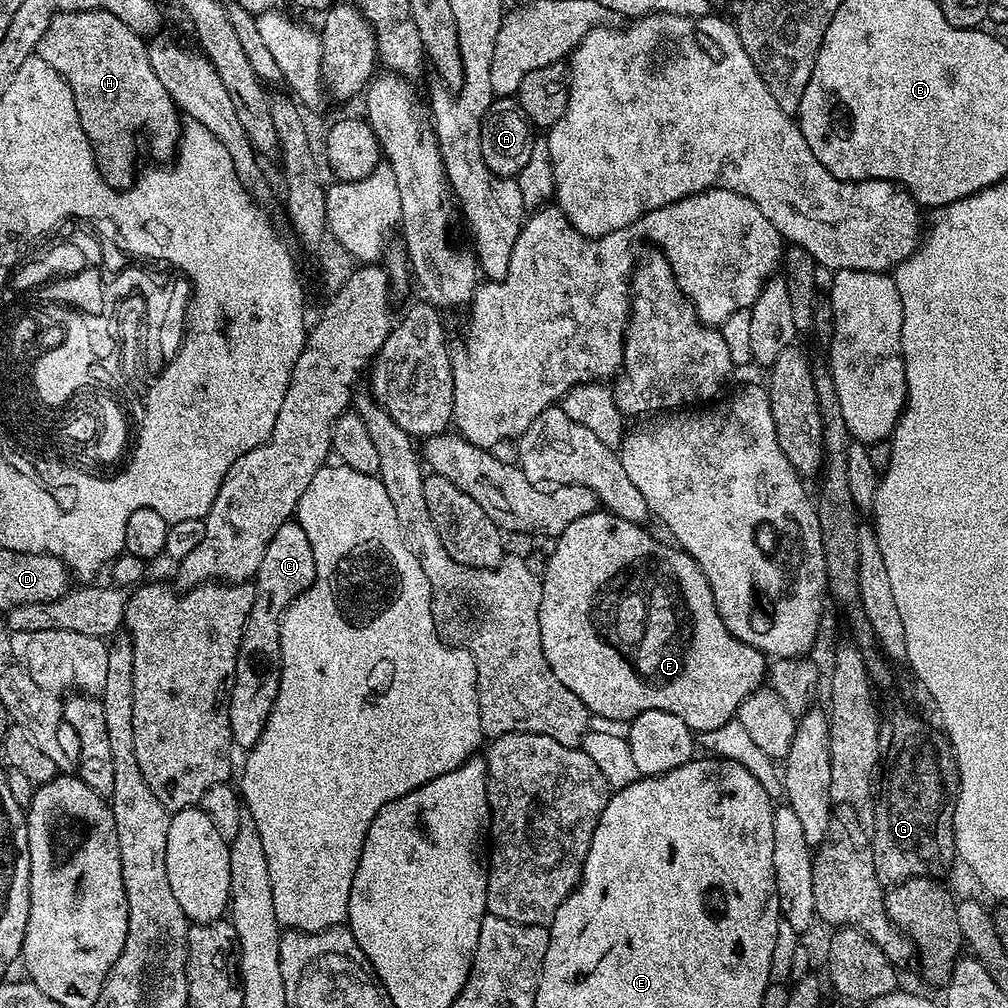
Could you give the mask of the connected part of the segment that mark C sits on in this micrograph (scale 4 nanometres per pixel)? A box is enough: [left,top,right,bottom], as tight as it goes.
[228,522,315,749]

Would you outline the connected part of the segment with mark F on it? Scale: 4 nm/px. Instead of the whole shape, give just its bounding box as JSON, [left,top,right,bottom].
[538,510,766,733]

